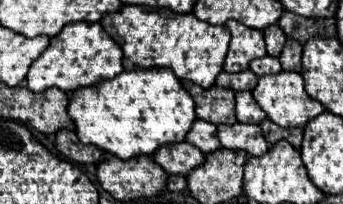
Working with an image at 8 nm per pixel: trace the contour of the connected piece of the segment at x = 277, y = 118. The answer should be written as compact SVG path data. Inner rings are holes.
M281 71L275 75L263 75L263 77L259 77L257 87L253 89L253 97L259 103L259 107L267 113L267 117L281 127L303 127L309 119L317 117L317 113L325 111L325 107L321 103L317 103L315 99L311 99L305 93L301 73Z

